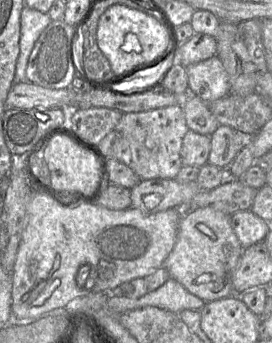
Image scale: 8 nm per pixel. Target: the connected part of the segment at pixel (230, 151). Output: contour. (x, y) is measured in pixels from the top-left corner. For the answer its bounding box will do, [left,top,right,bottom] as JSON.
[208,125,247,169]

